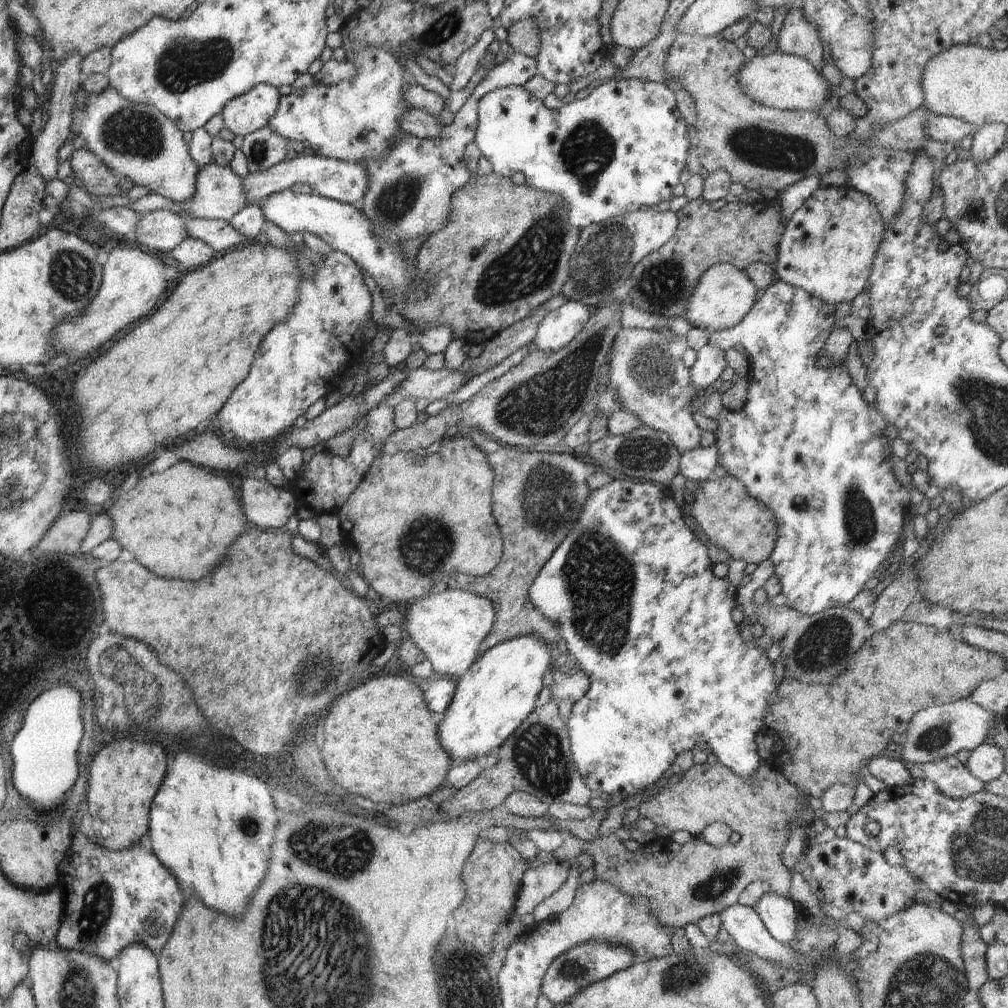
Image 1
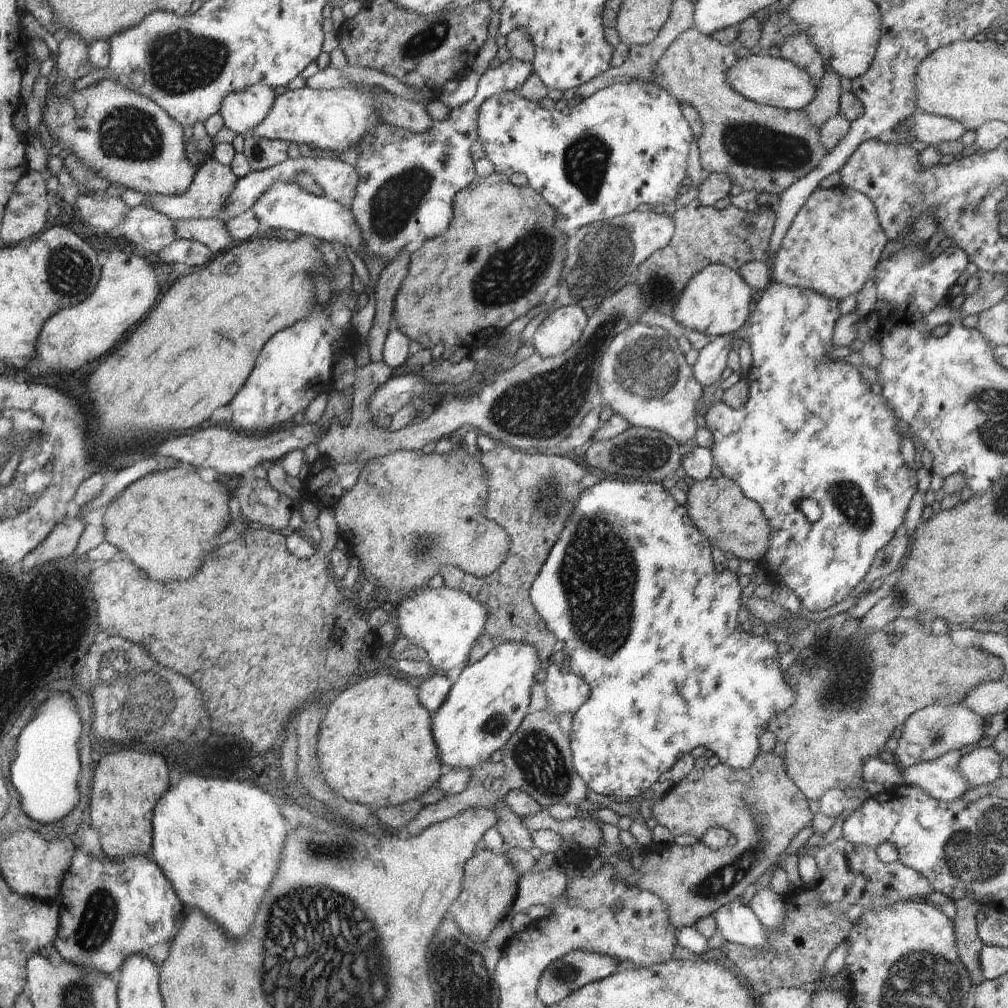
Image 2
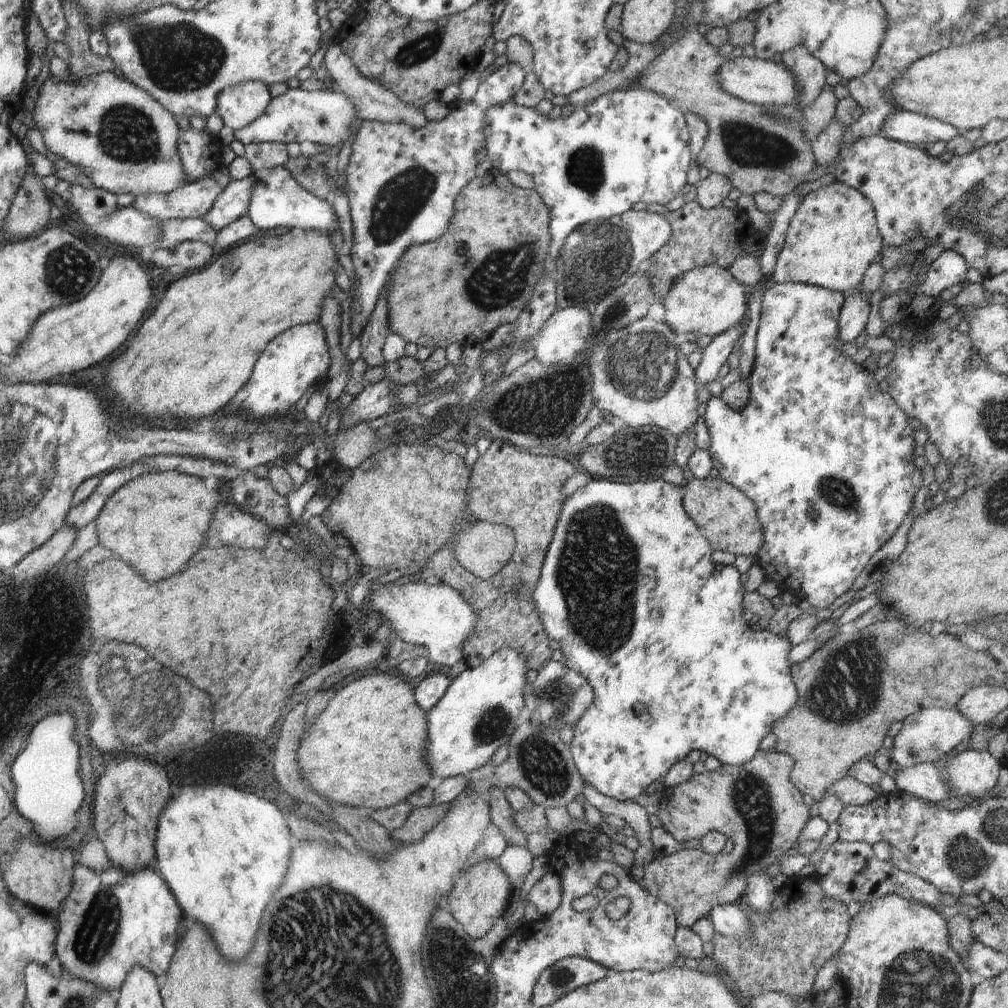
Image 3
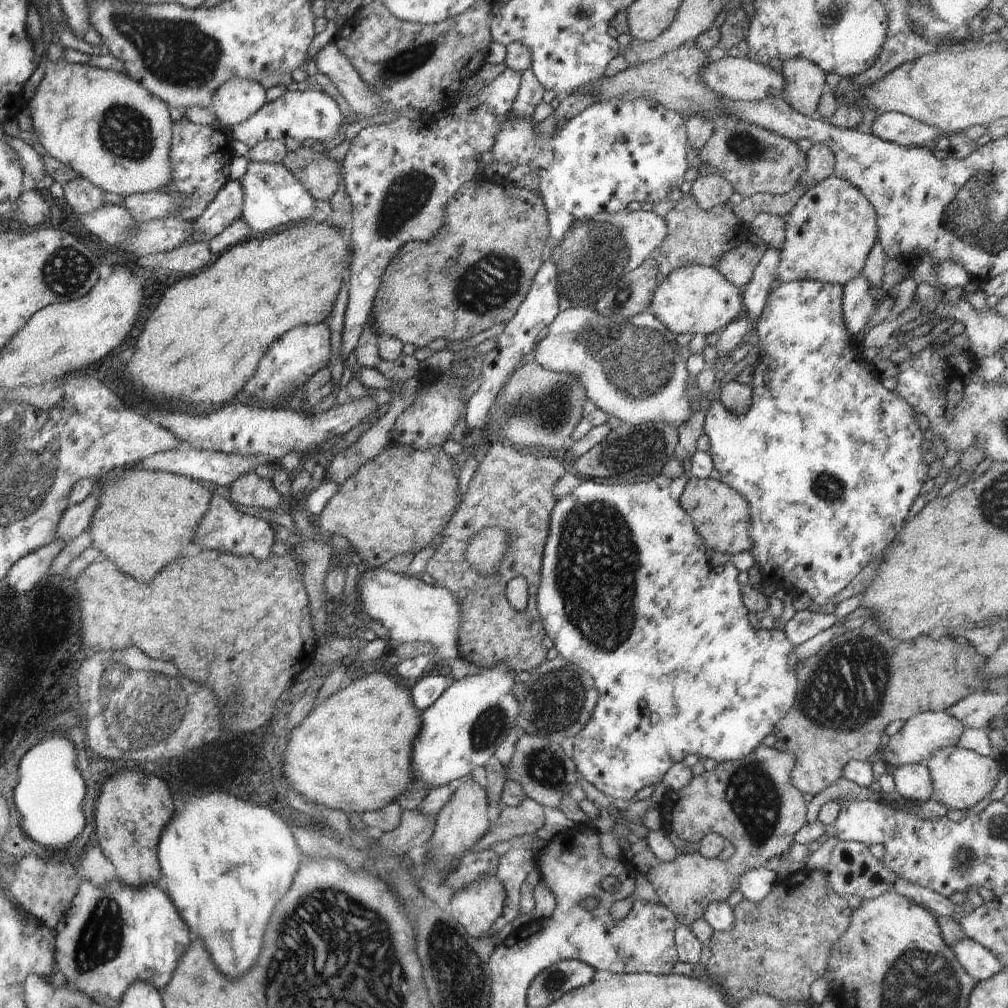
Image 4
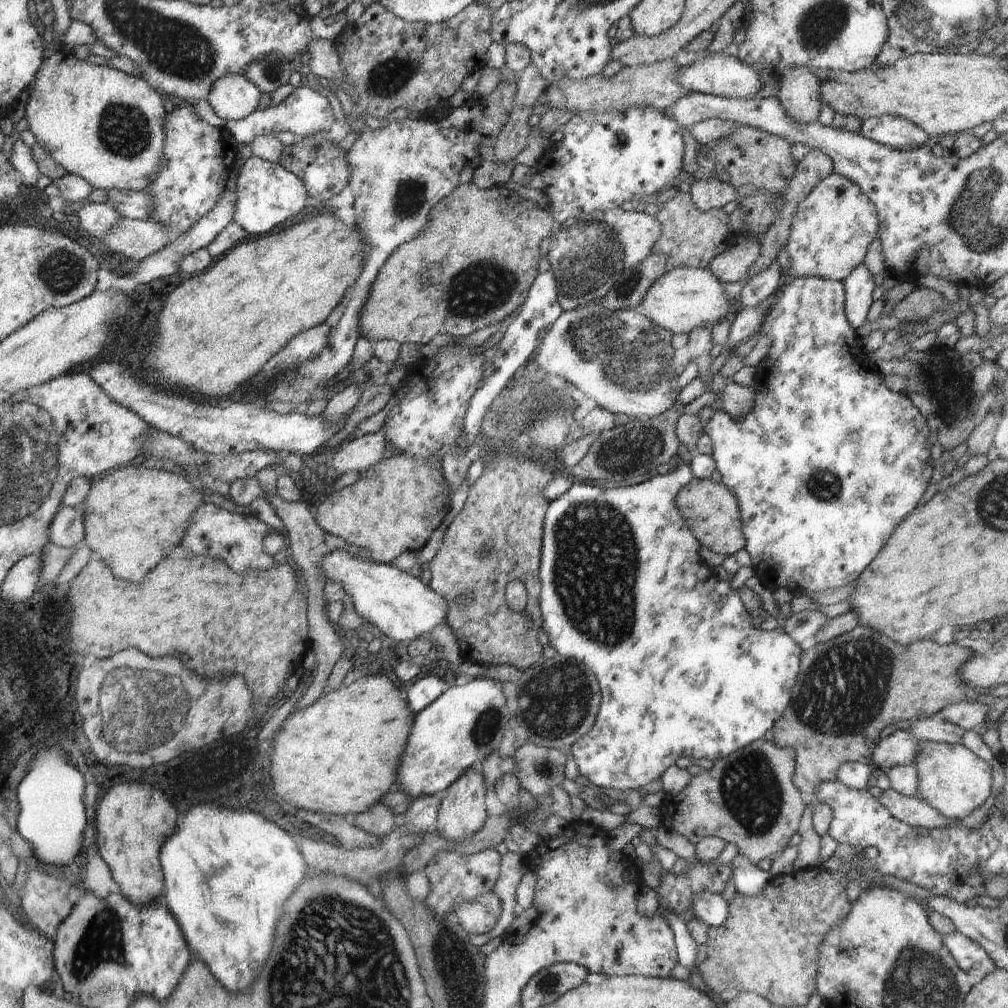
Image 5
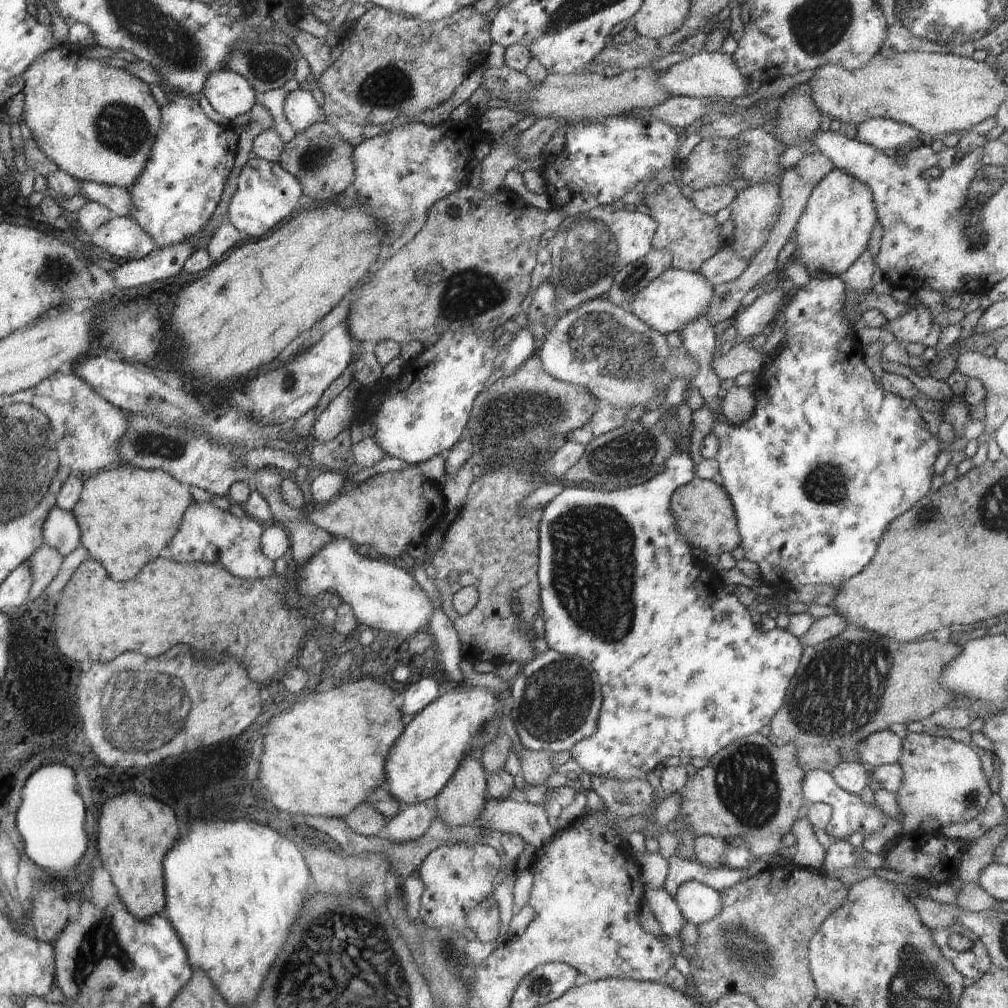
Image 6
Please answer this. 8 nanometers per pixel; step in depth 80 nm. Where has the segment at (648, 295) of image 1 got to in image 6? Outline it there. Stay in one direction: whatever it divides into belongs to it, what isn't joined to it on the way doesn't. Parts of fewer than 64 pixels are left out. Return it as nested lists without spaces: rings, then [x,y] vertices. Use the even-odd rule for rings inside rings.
[[[654,184],[648,192],[641,194],[644,206],[648,206],[648,215],[654,218],[658,228],[652,238],[654,250],[670,250],[672,269],[697,272],[700,266],[717,254],[723,247],[720,245],[721,224],[712,214],[701,213],[690,198],[686,198],[680,188],[662,188]]]

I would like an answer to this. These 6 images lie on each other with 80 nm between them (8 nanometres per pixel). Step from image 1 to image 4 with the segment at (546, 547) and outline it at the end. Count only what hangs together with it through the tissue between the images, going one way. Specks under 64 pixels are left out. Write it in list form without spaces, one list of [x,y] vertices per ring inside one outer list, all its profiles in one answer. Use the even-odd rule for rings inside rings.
[[[489,438],[487,453],[472,475],[470,485],[462,502],[455,510],[453,518],[442,531],[442,542],[428,560],[424,572],[434,578],[435,586],[450,590],[462,608],[462,630],[458,630],[458,650],[460,657],[479,669],[490,668],[494,664],[504,664],[514,671],[530,671],[538,668],[547,660],[547,650],[542,646],[545,637],[544,626],[539,618],[536,594],[541,580],[542,556],[550,532],[550,516],[556,506],[554,484],[567,474],[564,465],[555,458],[538,458],[527,454],[521,448],[511,446],[500,438]],[[499,527],[510,534],[511,545],[508,546],[506,558],[500,562],[498,570],[492,575],[482,576],[466,562],[464,548],[468,540],[482,528]],[[517,577],[523,577],[528,586],[528,602],[525,612],[513,610],[506,598],[506,584]]]

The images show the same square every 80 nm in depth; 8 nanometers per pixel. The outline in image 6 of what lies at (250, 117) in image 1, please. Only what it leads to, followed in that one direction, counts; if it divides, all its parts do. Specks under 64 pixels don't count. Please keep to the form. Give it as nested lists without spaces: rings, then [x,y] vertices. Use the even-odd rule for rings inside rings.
[[[227,68],[208,74],[201,96],[205,96],[212,108],[231,122],[250,112],[256,104],[256,90],[246,78]]]

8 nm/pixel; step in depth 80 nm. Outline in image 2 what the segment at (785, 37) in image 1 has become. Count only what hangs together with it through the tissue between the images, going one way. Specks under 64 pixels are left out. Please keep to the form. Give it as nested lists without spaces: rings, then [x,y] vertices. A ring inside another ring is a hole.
[[[806,32],[788,36],[779,48],[782,52],[781,58],[794,62],[796,66],[802,66],[810,74],[810,78],[814,78],[814,84],[820,86],[827,67],[821,52],[817,52],[816,46],[810,42]]]

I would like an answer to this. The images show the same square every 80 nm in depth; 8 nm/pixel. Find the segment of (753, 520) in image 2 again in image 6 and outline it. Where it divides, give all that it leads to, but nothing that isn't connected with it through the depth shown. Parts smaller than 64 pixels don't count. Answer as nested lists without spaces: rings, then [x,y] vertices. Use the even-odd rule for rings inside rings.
[[[695,477],[692,482],[678,488],[672,494],[671,506],[676,526],[678,526],[678,534],[682,534],[682,538],[686,538],[686,542],[693,548],[700,548],[707,555],[722,556],[731,554],[733,550],[741,546],[738,518],[736,518],[730,496],[713,480]]]

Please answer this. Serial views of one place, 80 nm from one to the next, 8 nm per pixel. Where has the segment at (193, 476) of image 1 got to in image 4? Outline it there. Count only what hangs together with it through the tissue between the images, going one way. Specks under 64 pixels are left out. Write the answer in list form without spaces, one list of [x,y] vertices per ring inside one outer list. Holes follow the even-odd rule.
[[[129,467],[124,478],[108,482],[98,494],[98,508],[89,527],[92,547],[105,559],[112,560],[124,574],[138,578],[138,582],[150,582],[192,540],[213,495],[211,487],[200,480],[167,471]]]

